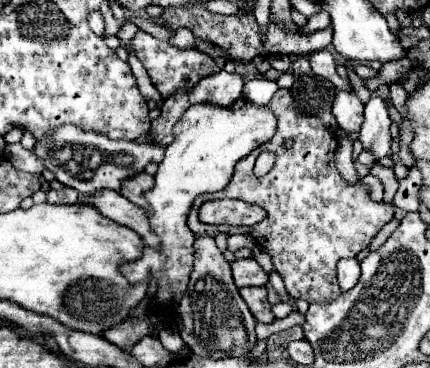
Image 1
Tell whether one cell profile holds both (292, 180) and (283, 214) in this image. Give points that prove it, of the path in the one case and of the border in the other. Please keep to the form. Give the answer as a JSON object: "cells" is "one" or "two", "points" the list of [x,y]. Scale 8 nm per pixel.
{"cells":"one","points":[[294,200]]}

